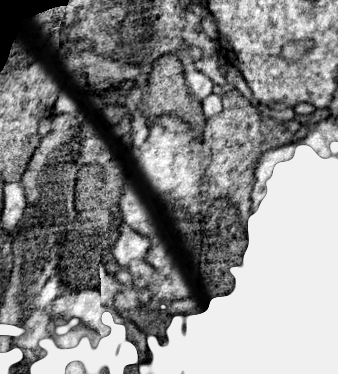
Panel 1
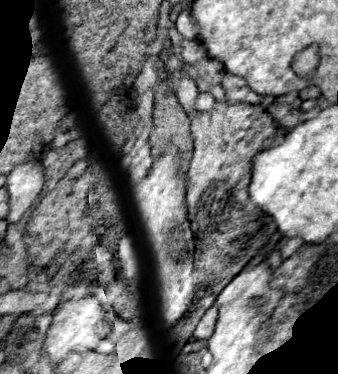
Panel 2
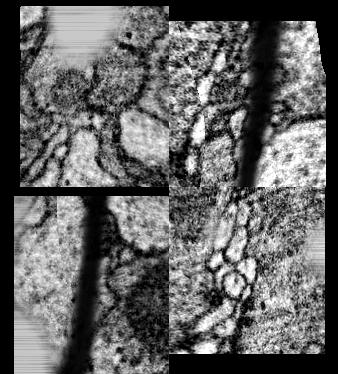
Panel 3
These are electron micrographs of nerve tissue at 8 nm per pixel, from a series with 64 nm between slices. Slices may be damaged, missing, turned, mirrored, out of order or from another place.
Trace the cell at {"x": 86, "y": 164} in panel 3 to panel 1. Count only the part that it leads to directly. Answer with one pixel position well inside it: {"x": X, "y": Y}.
{"x": 90, "y": 306}

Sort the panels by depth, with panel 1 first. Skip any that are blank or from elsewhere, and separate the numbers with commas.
1, 2, 3

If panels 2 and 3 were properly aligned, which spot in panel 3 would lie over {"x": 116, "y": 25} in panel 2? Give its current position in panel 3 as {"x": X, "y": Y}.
{"x": 313, "y": 208}

